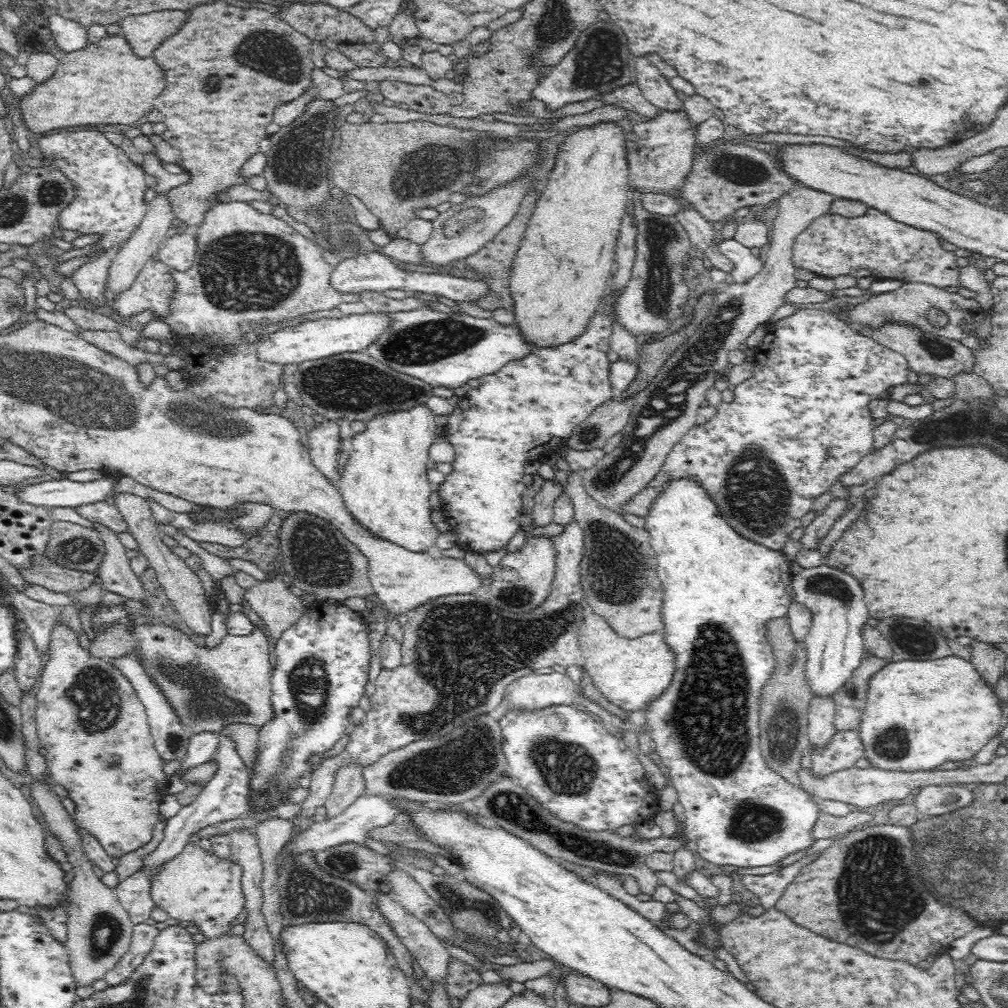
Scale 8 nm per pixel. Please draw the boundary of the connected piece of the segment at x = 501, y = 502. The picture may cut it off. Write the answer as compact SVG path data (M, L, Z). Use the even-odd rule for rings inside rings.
M610 283L608 290L600 298L596 310L592 312L592 316L588 318L588 322L584 326L584 330L573 337L572 341L568 343L560 344L557 347L531 347L526 354L518 356L516 358L510 358L506 362L502 362L498 368L494 368L488 374L482 374L478 376L477 380L480 382L476 388L470 388L466 394L460 396L458 406L448 414L448 425L445 427L445 437L448 440L448 447L452 447L452 460L448 460L448 468L452 468L444 480L440 480L440 486L437 488L438 494L441 496L443 502L442 512L445 521L452 528L452 532L456 534L458 544L473 550L474 552L484 553L488 551L497 551L505 547L509 542L509 539L520 530L519 515L521 514L521 496L525 492L526 480L523 478L523 464L531 459L543 459L547 457L546 452L555 448L558 444L561 444L561 439L572 430L572 426L576 426L580 420L584 420L596 406L600 406L603 402L610 401L614 394L614 388L611 386L608 378L608 364L610 360L606 357L608 349L608 340L612 330L612 310L613 304L621 288L619 284Z

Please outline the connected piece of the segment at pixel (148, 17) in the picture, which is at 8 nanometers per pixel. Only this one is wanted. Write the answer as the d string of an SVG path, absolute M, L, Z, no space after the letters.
M157 9L148 13L123 17L118 23L119 35L132 54L148 57L150 50L181 22L183 12L177 9Z

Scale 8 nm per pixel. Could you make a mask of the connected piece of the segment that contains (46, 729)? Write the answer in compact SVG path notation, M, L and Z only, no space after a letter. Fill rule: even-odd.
M61 614L53 617L48 628L48 644L41 653L40 674L34 688L34 735L42 748L42 758L51 779L66 788L75 804L72 813L75 820L98 839L108 855L119 858L152 839L168 777L161 768L164 762L152 749L144 705L131 682L111 663L111 659L96 658L76 632L58 618L62 618Z

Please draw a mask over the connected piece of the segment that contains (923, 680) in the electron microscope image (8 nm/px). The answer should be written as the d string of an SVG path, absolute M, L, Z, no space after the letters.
M956 655L932 660L888 659L868 674L864 685L864 704L855 730L862 758L876 768L925 770L937 768L947 760L970 758L1006 725L1006 721L1000 719L1001 709L995 691L980 681L970 661Z

